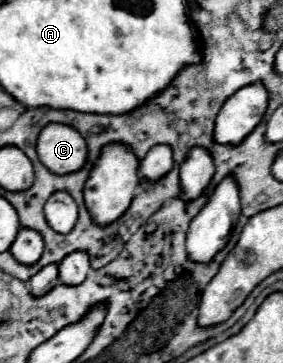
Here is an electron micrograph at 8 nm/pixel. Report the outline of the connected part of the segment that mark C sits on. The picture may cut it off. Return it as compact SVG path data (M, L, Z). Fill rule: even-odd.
M48 124L38 136L38 158L54 174L70 174L86 162L86 142L66 124Z

